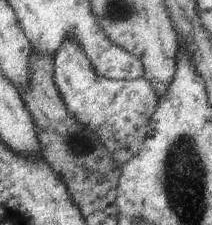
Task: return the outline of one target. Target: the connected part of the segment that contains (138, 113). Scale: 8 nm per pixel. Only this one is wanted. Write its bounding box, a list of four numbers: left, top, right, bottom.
[53,36,159,167]

